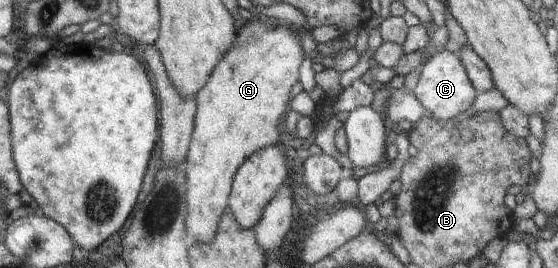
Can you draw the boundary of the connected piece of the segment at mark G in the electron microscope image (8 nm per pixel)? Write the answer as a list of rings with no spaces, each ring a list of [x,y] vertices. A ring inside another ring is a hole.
[[[251,18],[242,22],[233,47],[215,65],[205,87],[196,93],[199,123],[194,124],[193,142],[190,144],[191,157],[187,157],[187,177],[191,177],[191,235],[195,239],[213,239],[213,233],[217,232],[221,217],[227,210],[232,181],[239,166],[254,151],[275,146],[277,139],[280,139],[277,133],[279,117],[287,109],[289,89],[297,83],[299,67],[303,61],[301,33],[309,32],[312,35],[312,30],[308,23],[299,27],[285,18]]]

